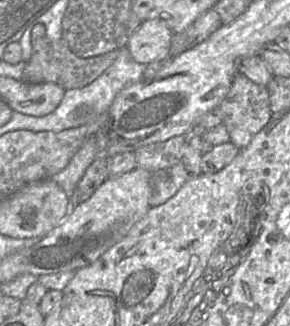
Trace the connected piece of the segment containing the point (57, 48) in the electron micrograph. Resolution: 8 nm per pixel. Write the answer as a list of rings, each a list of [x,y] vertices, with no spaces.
[[[36,24],[32,29],[32,55],[22,73],[22,81],[30,84],[55,83],[65,90],[83,88],[95,81],[118,57],[120,50],[81,58],[74,54],[66,41],[50,40],[42,24]]]

